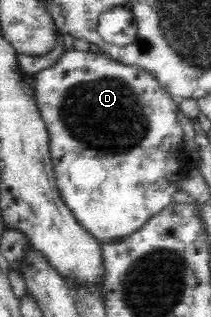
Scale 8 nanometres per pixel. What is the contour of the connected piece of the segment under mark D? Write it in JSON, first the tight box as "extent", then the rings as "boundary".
{"extent":[34,49,189,244],"boundary":[[[70,49],[58,60],[56,65],[37,74],[34,93],[36,93],[35,103],[49,134],[49,151],[58,191],[61,192],[62,200],[74,213],[80,225],[91,235],[94,235],[99,243],[116,244],[116,242],[122,242],[124,238],[138,232],[150,218],[164,210],[166,205],[172,202],[172,195],[178,191],[177,184],[183,180],[189,168],[188,163],[180,157],[180,155],[184,154],[183,150],[185,149],[182,141],[184,131],[178,123],[178,103],[149,70],[138,65],[126,65],[117,59],[111,58],[104,52],[94,54],[94,52],[90,51],[82,52]]]}

